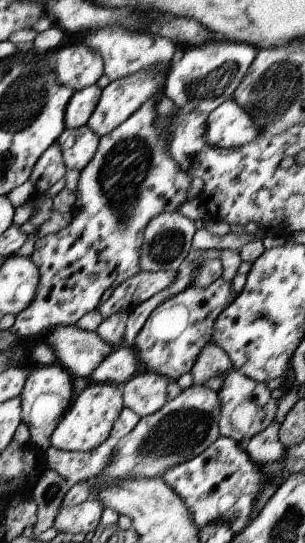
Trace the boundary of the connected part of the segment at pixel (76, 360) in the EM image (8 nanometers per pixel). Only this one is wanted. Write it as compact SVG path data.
M76 325L52 327L50 335L46 335L42 341L52 346L57 363L73 378L88 379L92 371L96 371L96 367L114 350L96 332L78 329Z

